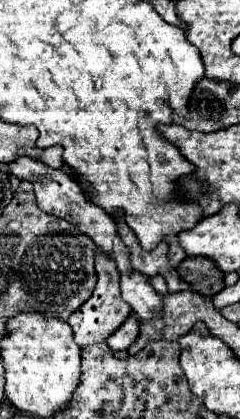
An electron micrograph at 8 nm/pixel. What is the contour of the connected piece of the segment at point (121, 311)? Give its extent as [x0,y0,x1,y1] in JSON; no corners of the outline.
[68,245,132,347]

